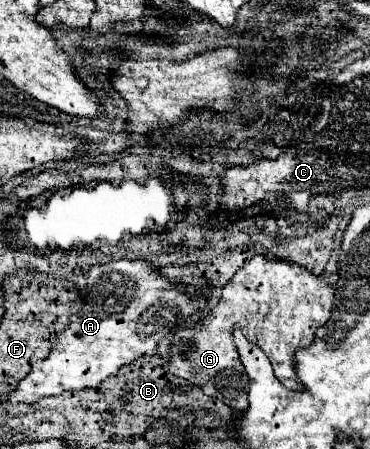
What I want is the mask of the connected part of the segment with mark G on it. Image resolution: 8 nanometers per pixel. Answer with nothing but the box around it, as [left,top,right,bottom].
[170,256,334,414]

